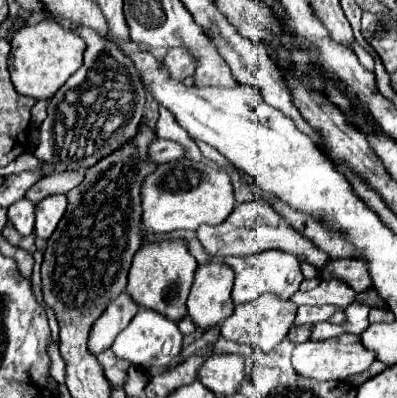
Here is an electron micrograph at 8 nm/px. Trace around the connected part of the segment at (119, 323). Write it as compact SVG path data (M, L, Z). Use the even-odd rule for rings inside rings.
M121 292L115 302L107 306L107 310L99 316L99 320L91 328L89 336L89 348L93 354L99 354L107 348L111 348L115 336L131 322L131 318L137 314L139 306L131 300L127 292Z

